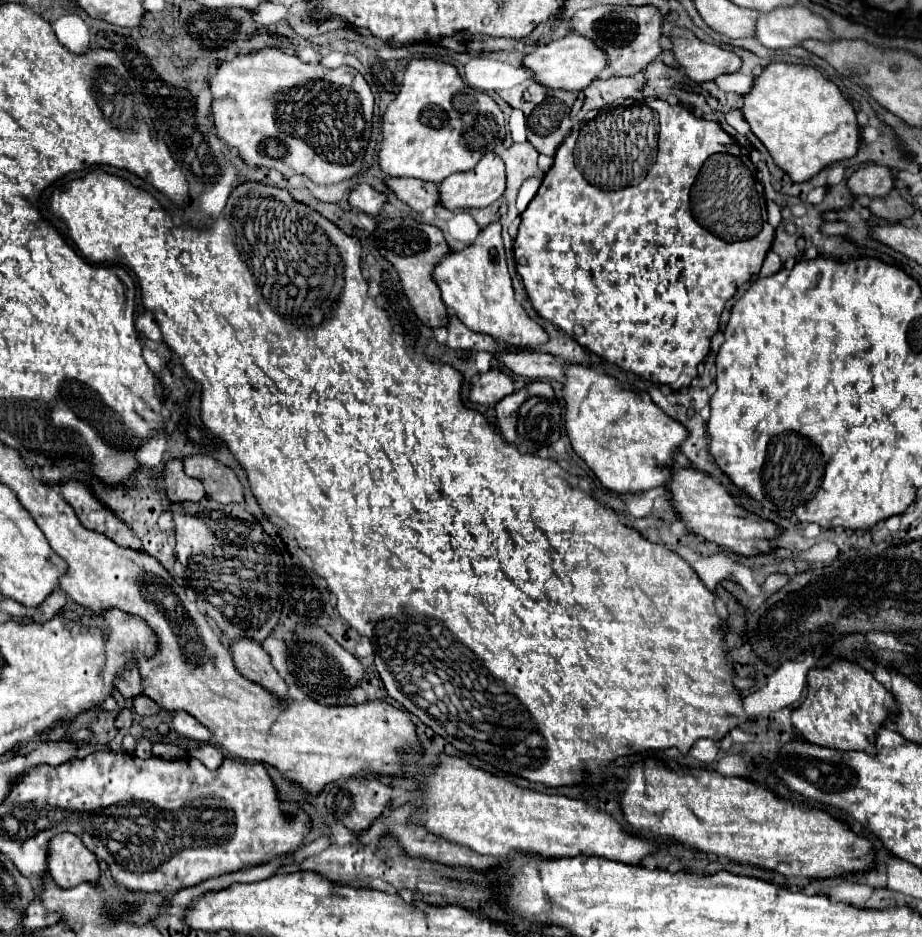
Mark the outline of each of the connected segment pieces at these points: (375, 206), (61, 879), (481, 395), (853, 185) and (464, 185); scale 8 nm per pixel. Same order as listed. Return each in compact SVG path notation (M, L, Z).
M359 183L355 189L349 191L349 205L363 211L363 213L369 213L369 215L379 215L381 209L385 207L387 203L387 197L383 193L377 193L371 185L367 183Z
M73 833L57 835L49 847L47 871L61 889L77 887L79 883L99 885L97 857Z
M491 367L487 373L479 377L479 381L471 387L469 391L469 401L471 403L481 403L481 405L495 405L499 399L507 397L513 393L513 381L507 373L503 373L497 367Z
M867 165L857 169L849 179L847 187L853 195L869 195L869 197L885 197L893 189L893 175L887 167Z
M493 151L485 153L473 171L457 173L439 185L439 201L445 209L487 207L505 191L505 165Z

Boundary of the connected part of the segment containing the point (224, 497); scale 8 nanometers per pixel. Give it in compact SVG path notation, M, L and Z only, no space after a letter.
M203 455L187 457L183 463L185 463L185 473L189 477L201 479L207 491L207 497L219 503L241 503L243 501L243 487L239 479L223 463L215 461L213 457L203 457Z

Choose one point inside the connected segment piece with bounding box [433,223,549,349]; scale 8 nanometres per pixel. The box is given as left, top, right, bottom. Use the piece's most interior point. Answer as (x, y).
(475, 284)

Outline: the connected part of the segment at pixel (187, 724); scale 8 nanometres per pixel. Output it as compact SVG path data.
M185 711L173 713L173 725L175 725L175 729L177 729L181 735L187 735L187 737L191 737L191 739L197 739L197 741L209 741L209 739L211 739L209 731L207 731L193 715L189 715L189 713L185 713Z

